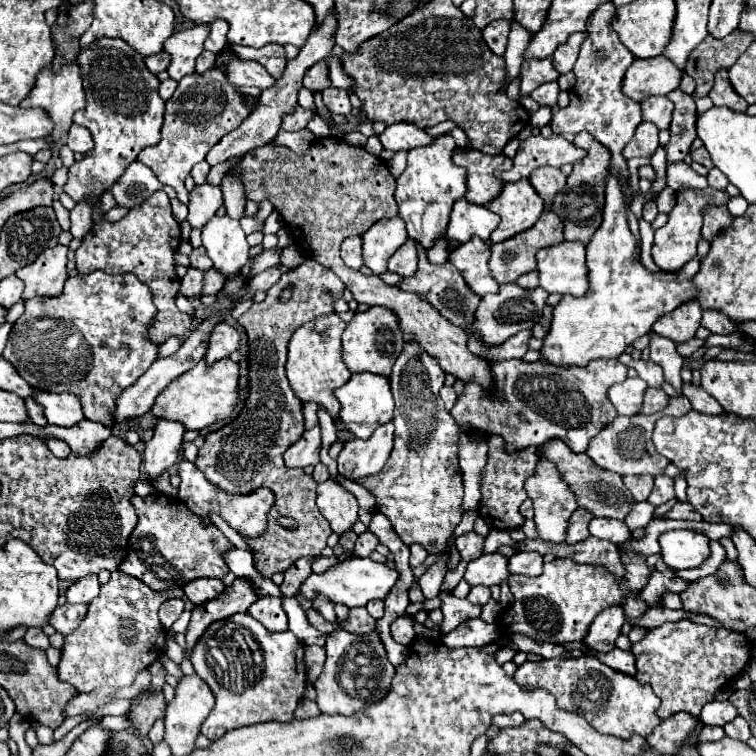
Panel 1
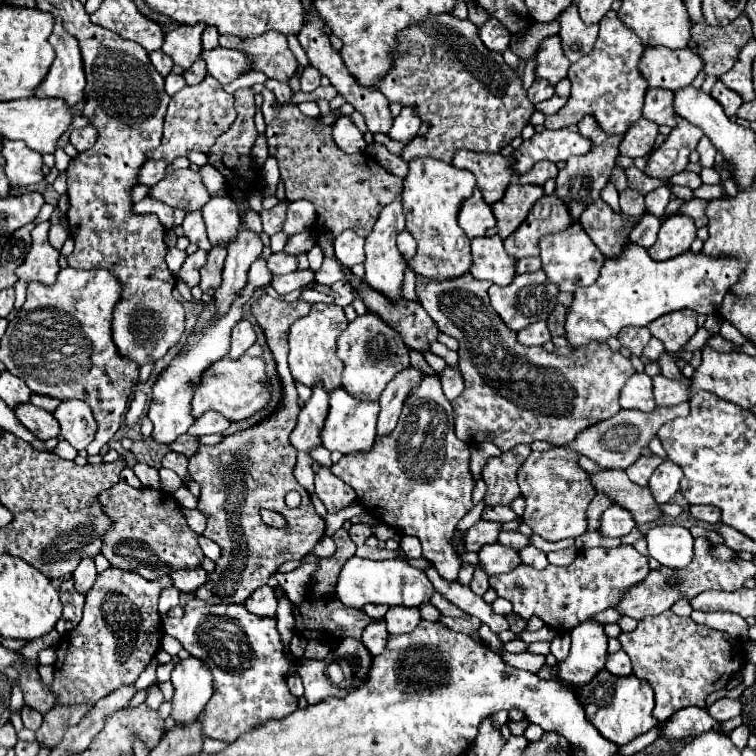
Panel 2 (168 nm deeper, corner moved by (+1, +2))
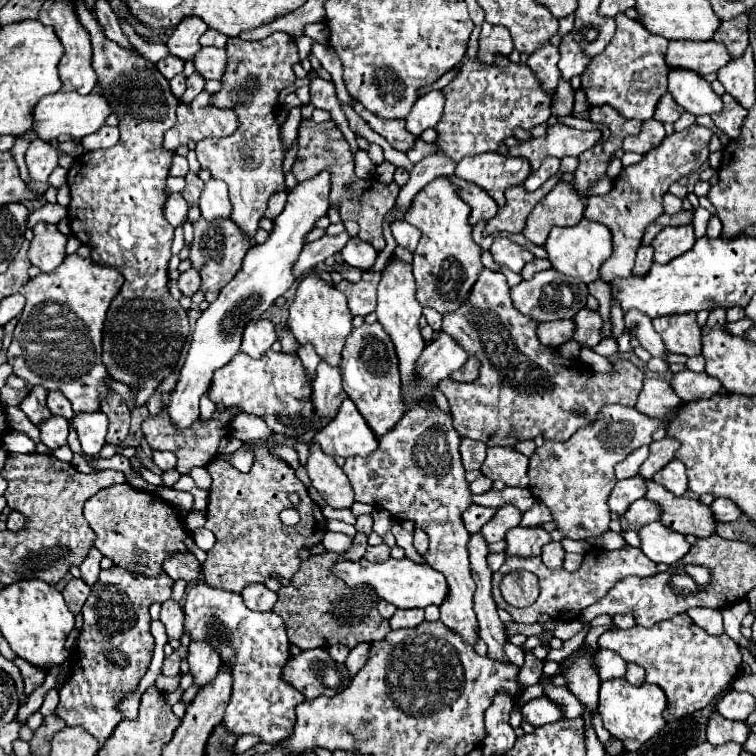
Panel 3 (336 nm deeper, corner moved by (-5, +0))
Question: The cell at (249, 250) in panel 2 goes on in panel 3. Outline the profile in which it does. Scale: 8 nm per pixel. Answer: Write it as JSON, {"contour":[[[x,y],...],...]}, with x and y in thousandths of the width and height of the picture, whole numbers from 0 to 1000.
{"contour":[[[373,41],[354,46],[347,54],[320,54],[315,49],[302,52],[299,67],[299,104],[294,104],[294,118],[283,126],[283,136],[288,136],[288,142],[310,142],[315,147],[317,168],[307,181],[262,187],[259,205],[267,224],[275,224],[283,237],[302,245],[307,292],[328,313],[331,327],[336,327],[341,292],[352,279],[357,258],[378,250],[373,229],[376,194],[370,189],[370,165],[365,163],[365,128],[376,115],[389,112],[392,99],[386,89],[397,81],[397,75],[392,54]]]}

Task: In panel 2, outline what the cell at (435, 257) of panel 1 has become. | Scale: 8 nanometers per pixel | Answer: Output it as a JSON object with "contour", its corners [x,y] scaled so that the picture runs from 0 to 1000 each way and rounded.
{"contour":[[[537,356],[537,366],[534,366],[534,382],[532,382],[532,390],[534,390],[540,398],[553,398],[553,393],[550,393],[550,382],[548,382],[548,372],[550,372],[550,366],[548,366],[545,356]]]}

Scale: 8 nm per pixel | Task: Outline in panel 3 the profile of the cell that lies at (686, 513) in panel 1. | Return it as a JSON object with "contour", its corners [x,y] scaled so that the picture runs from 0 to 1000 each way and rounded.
{"contour":[[[947,660],[939,668],[944,687],[947,689],[974,689],[981,679],[976,679],[976,671],[971,671],[971,665],[966,665],[963,660]]]}

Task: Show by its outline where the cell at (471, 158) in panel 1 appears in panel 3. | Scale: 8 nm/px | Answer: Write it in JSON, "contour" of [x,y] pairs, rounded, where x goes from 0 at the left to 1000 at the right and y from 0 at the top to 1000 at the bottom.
{"contour":[[[661,202],[619,205],[603,218],[601,231],[614,239],[635,245],[664,274],[669,269],[667,253],[677,245],[688,245],[701,229],[701,216],[696,216],[696,210],[690,210],[690,221],[685,229],[672,229],[667,224],[667,216],[669,208]]]}

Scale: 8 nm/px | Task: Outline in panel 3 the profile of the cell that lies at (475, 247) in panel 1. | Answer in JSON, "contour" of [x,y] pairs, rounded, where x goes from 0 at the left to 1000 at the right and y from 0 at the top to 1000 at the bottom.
{"contour":[[[656,313],[651,327],[648,327],[648,335],[651,335],[651,343],[656,351],[661,353],[672,353],[675,358],[680,361],[688,361],[690,353],[706,343],[706,337],[696,329],[690,329],[688,324],[677,321],[675,316],[669,313]]]}

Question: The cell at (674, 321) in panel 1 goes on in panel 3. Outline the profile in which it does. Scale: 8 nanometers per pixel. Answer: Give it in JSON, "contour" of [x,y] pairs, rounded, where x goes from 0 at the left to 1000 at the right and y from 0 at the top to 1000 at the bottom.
{"contour":[[[921,414],[878,417],[876,422],[865,422],[862,430],[886,467],[902,467],[907,472],[926,467],[929,446],[926,430],[921,427]]]}

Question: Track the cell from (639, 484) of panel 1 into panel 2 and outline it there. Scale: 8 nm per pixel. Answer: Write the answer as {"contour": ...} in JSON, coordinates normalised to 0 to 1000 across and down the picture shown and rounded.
{"contour":[[[849,602],[847,610],[836,612],[836,615],[828,620],[828,626],[831,626],[831,631],[836,631],[839,639],[844,639],[844,642],[857,642],[860,628],[865,626],[865,620],[868,620],[876,610],[878,610],[878,607],[873,607],[870,602]]]}

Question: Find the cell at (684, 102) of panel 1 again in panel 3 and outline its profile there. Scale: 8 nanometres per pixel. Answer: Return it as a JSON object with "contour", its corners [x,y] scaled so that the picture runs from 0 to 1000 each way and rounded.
{"contour":[[[923,165],[910,168],[902,179],[886,179],[873,189],[865,200],[852,205],[852,213],[836,221],[825,221],[817,237],[812,239],[812,247],[804,258],[783,258],[775,263],[775,276],[772,287],[780,292],[791,292],[802,298],[810,308],[810,324],[812,335],[810,340],[796,348],[794,353],[794,369],[807,372],[810,366],[825,366],[836,361],[839,353],[839,340],[844,327],[849,324],[849,313],[854,300],[868,292],[878,276],[876,276],[876,258],[884,253],[884,247],[897,239],[905,231],[913,231],[923,226],[934,210],[937,210],[937,187],[939,187],[939,173]]]}

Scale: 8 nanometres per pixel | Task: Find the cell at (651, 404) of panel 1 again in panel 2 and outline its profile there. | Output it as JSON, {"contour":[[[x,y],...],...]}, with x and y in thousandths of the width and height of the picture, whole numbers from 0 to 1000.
{"contour":[[[878,496],[865,499],[865,528],[868,536],[897,536],[913,528],[913,501],[899,504],[881,501]]]}

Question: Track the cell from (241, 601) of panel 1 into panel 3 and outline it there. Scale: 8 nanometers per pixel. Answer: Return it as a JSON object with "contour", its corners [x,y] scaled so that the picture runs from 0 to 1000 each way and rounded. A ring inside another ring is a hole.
{"contour":[[[328,586],[336,599],[336,612],[328,626],[315,623],[304,610],[294,604],[283,604],[275,615],[272,623],[280,631],[280,644],[275,649],[275,673],[272,673],[272,700],[278,700],[286,708],[286,721],[275,729],[275,739],[267,747],[270,769],[278,776],[307,782],[307,784],[320,784],[320,779],[331,771],[352,771],[352,766],[360,763],[360,758],[368,758],[373,766],[386,766],[386,761],[394,755],[399,739],[397,729],[410,726],[421,718],[426,718],[426,710],[431,705],[431,684],[426,681],[423,671],[407,657],[407,649],[402,639],[392,631],[392,623],[368,602],[360,599],[360,594],[370,591],[370,586]],[[384,652],[397,655],[397,665],[389,671],[381,663]],[[389,671],[397,679],[397,692],[389,697],[381,697],[370,689],[370,676]]]}

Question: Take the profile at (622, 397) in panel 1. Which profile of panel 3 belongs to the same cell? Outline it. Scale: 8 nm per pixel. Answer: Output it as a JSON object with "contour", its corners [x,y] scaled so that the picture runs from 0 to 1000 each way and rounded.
{"contour":[[[862,499],[862,501],[852,501],[852,512],[844,522],[841,541],[860,552],[878,552],[889,541],[894,541],[899,533],[902,530],[894,525],[884,504],[873,499]]]}

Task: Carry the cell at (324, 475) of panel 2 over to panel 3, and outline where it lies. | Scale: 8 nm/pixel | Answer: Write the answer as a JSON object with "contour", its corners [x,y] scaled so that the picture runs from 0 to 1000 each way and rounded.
{"contour":[[[413,586],[410,604],[405,612],[407,631],[413,642],[421,647],[426,660],[442,673],[460,673],[468,665],[468,649],[455,628],[455,623],[444,615],[442,604],[431,602],[421,589]]]}

